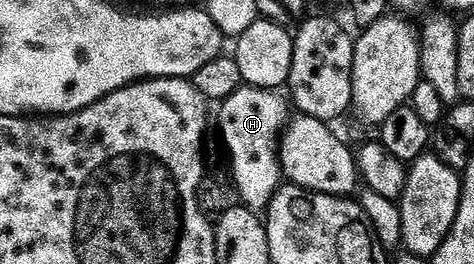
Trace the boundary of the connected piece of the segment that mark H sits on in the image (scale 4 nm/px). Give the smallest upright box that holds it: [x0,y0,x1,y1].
[217,84,292,214]

